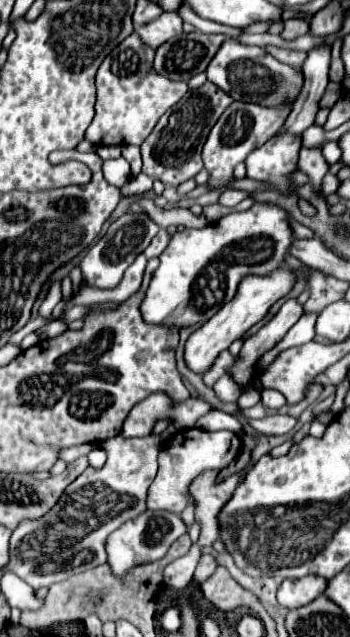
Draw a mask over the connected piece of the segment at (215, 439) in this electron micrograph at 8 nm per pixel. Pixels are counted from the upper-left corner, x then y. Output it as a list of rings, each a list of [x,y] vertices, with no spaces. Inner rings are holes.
[[[189,428],[187,432],[177,432],[173,438],[169,438],[163,444],[159,452],[159,472],[147,496],[149,510],[171,510],[171,512],[181,514],[187,502],[193,500],[193,496],[189,494],[191,480],[209,468],[223,470],[231,460],[237,458],[239,450],[241,450],[241,438],[229,430],[207,432],[201,428]]]

